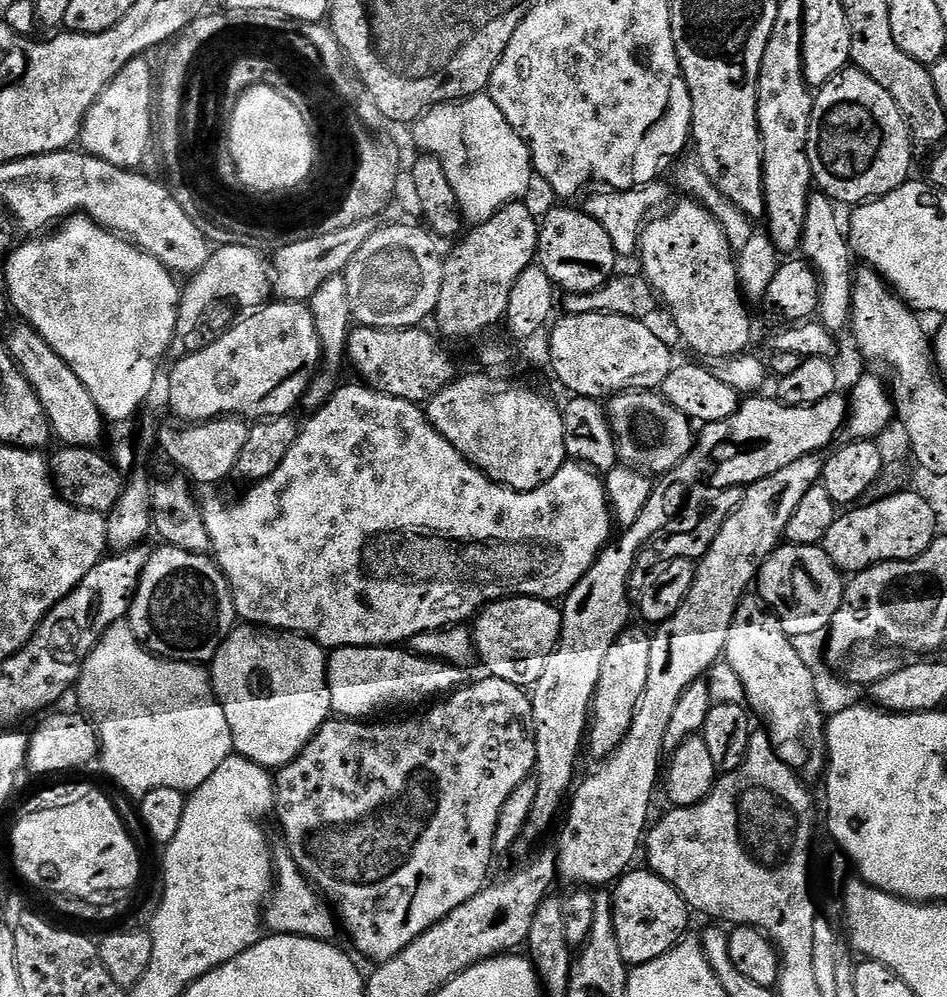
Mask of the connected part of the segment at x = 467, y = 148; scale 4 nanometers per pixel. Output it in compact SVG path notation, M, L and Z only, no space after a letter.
M487 94L469 96L467 100L457 100L429 108L411 125L410 132L420 150L427 155L436 156L438 162L442 162L442 170L446 170L446 178L450 178L450 186L454 190L457 209L469 225L486 222L498 210L519 201L523 197L520 195L531 186L532 180L534 181L532 156L528 152L526 142L512 129L510 122L506 122L502 110L498 110L492 97Z

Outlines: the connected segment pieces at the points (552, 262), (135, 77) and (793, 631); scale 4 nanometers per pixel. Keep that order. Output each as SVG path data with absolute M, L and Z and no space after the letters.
M552 208L545 214L544 220L539 221L540 237L536 243L536 255L538 257L538 267L551 278L553 285L557 289L561 288L561 293L575 294L578 292L593 292L607 284L613 275L612 267L618 263L616 252L612 248L610 238L602 226L595 218L588 215L587 211L576 208Z
M137 58L126 62L90 106L78 137L79 147L89 156L97 156L119 168L141 167L148 143L151 145L154 140L154 68L146 61Z
M781 543L780 547L763 561L758 568L758 585L760 584L759 599L771 611L775 612L780 620L782 630L790 637L816 636L831 625L834 614L840 608L846 587L845 577L840 569L835 568L830 558L825 554L823 547L814 544Z

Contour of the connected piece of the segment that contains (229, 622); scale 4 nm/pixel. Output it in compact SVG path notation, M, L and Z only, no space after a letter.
M160 546L157 552L149 555L144 573L140 575L140 584L130 609L130 623L136 639L148 651L165 660L185 660L187 664L203 665L216 656L222 642L237 627L238 617L228 579L211 555Z

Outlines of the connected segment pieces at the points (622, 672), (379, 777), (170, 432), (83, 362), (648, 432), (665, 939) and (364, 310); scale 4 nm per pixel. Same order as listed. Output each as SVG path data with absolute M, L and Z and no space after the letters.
M625 630L616 637L606 650L602 661L602 672L598 674L598 686L592 698L590 719L586 733L586 748L603 758L620 743L624 731L632 720L632 714L646 686L646 674L650 662L649 637L640 632Z
M485 675L484 680L476 680L465 683L463 688L456 689L455 692L449 692L443 698L437 699L429 712L424 712L421 716L412 716L409 720L396 720L393 724L372 724L376 722L361 722L359 720L345 720L343 718L329 718L324 721L324 725L316 731L314 738L310 738L310 742L296 757L293 758L286 767L279 769L275 773L274 779L276 782L276 806L274 809L274 816L280 819L280 828L284 831L284 840L288 843L286 848L287 855L294 858L294 862L300 867L300 873L314 885L321 897L334 909L335 915L338 917L339 923L348 931L348 936L352 939L352 944L371 962L383 962L394 958L394 954L398 954L402 950L406 950L406 946L410 946L410 942L414 942L414 938L418 938L418 934L422 934L434 926L434 922L438 922L446 914L450 914L450 910L454 910L474 896L478 894L481 889L486 886L486 881L489 879L488 867L492 864L494 853L492 851L492 838L494 830L497 826L498 814L502 810L502 806L506 802L506 798L510 794L514 794L514 790L520 784L525 783L533 775L536 766L536 751L534 750L534 742L532 741L532 734L529 725L525 722L531 721L532 718L532 701L529 693L525 691L519 684L511 684L497 676Z
M225 416L219 420L206 420L184 426L179 432L176 428L160 428L158 444L164 452L177 464L179 471L189 481L200 484L216 484L219 480L230 477L236 471L238 453L246 443L249 425L235 416Z
M73 214L60 226L53 236L29 239L32 240L29 244L13 247L7 253L3 287L8 293L8 303L15 315L17 312L19 319L27 322L78 374L102 416L109 421L126 420L149 396L160 359L169 353L176 333L181 285L176 285L177 277L162 262L89 216Z
M633 390L630 392L618 392L615 393L614 400L616 400L614 435L618 445L618 452L621 457L629 456L630 459L636 460L634 464L637 469L647 469L649 473L664 471L667 473L669 470L675 469L692 451L694 447L694 432L692 436L693 421L683 416L678 410L671 408L659 391Z
M650 870L636 871L625 872L615 881L616 892L611 893L614 938L618 940L618 950L622 952L625 964L629 966L650 962L681 943L690 917L688 905L663 878Z
M412 224L377 227L376 232L366 238L362 250L358 250L354 258L350 258L342 275L346 282L346 298L357 325L374 326L376 329L414 328L423 325L426 322L424 320L435 313L438 294L442 294L444 256L436 249L437 241L432 233L420 228L415 228Z

